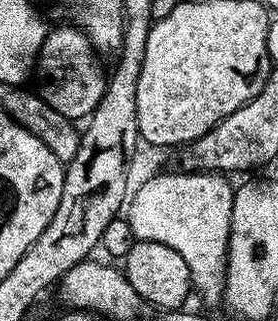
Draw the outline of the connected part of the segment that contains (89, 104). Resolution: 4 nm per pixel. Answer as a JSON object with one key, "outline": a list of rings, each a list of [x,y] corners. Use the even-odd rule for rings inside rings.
{"outline":[[[74,25],[48,29],[37,63],[38,93],[50,106],[57,108],[61,116],[72,120],[86,119],[97,108],[107,87],[108,75],[105,70],[103,74],[98,57],[100,55],[92,46],[91,39]]]}

